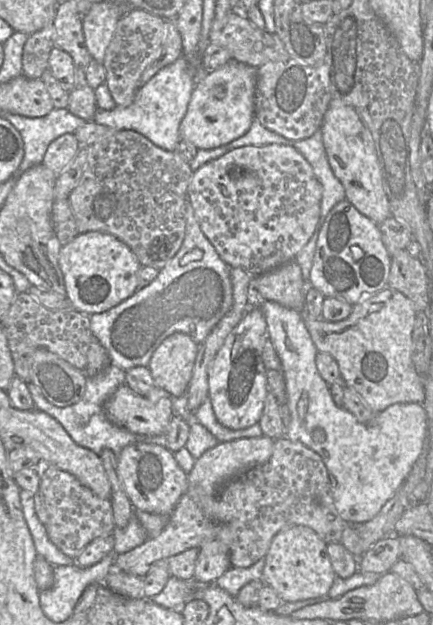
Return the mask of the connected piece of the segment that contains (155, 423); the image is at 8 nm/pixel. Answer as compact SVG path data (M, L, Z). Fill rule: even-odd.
M127 384L121 385L105 402L107 418L115 425L141 436L164 436L172 416L172 398L162 396L157 401L135 393Z

